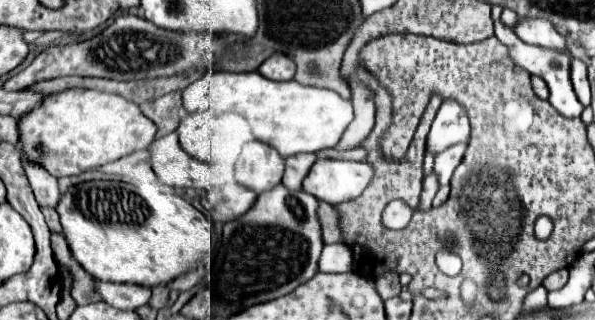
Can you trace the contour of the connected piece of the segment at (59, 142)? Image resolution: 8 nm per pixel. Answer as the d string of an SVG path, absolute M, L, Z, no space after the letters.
M69 88L69 90L61 90L45 96L45 102L41 102L37 108L33 108L31 112L19 118L17 130L19 130L19 144L27 160L37 162L45 170L49 170L49 174L55 178L75 176L85 170L93 170L107 162L119 160L131 152L145 150L157 134L157 126L147 116L143 116L137 104L129 102L119 94L85 90L85 88Z

